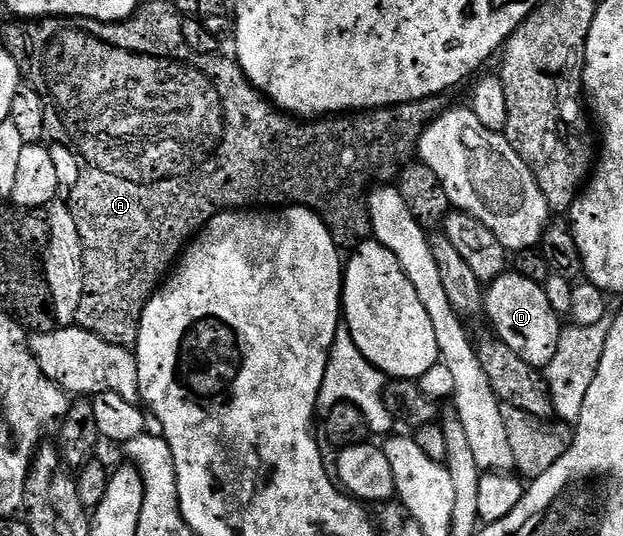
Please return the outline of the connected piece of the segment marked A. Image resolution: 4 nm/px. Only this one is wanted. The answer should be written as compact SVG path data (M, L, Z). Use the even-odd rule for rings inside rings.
M61 16L61 28L45 42L45 48L49 50L45 54L43 70L36 79L43 87L48 101L61 113L61 126L69 133L68 141L72 149L81 159L81 171L79 180L68 191L67 201L71 212L75 216L75 225L79 228L79 236L83 240L83 300L79 300L79 312L77 313L76 325L89 330L92 334L98 334L103 340L111 344L119 344L130 348L136 347L137 329L141 326L143 308L149 303L149 297L153 291L161 285L163 279L170 273L171 267L176 263L179 255L189 245L191 239L198 230L203 229L215 215L222 210L243 210L246 208L284 208L286 206L305 206L318 214L325 222L325 227L331 232L338 247L356 247L357 243L366 241L370 237L369 203L367 195L374 185L373 177L377 174L377 182L389 184L401 173L401 167L406 165L417 154L417 142L421 139L421 133L425 127L433 122L447 109L446 99L441 96L430 96L418 102L402 102L394 107L381 106L377 110L349 113L342 112L336 116L322 116L316 120L298 121L286 111L274 108L268 97L262 94L258 87L254 86L245 71L237 65L232 57L209 56L209 82L215 86L217 94L209 94L209 102L217 102L211 108L203 108L203 98L199 92L193 92L193 88L187 88L187 100L177 100L177 94L159 94L159 90L151 90L151 98L141 100L123 100L121 98L121 86L111 86L117 82L115 72L105 72L101 68L101 44L103 36L110 36L111 30L106 23L96 22L92 16Z

